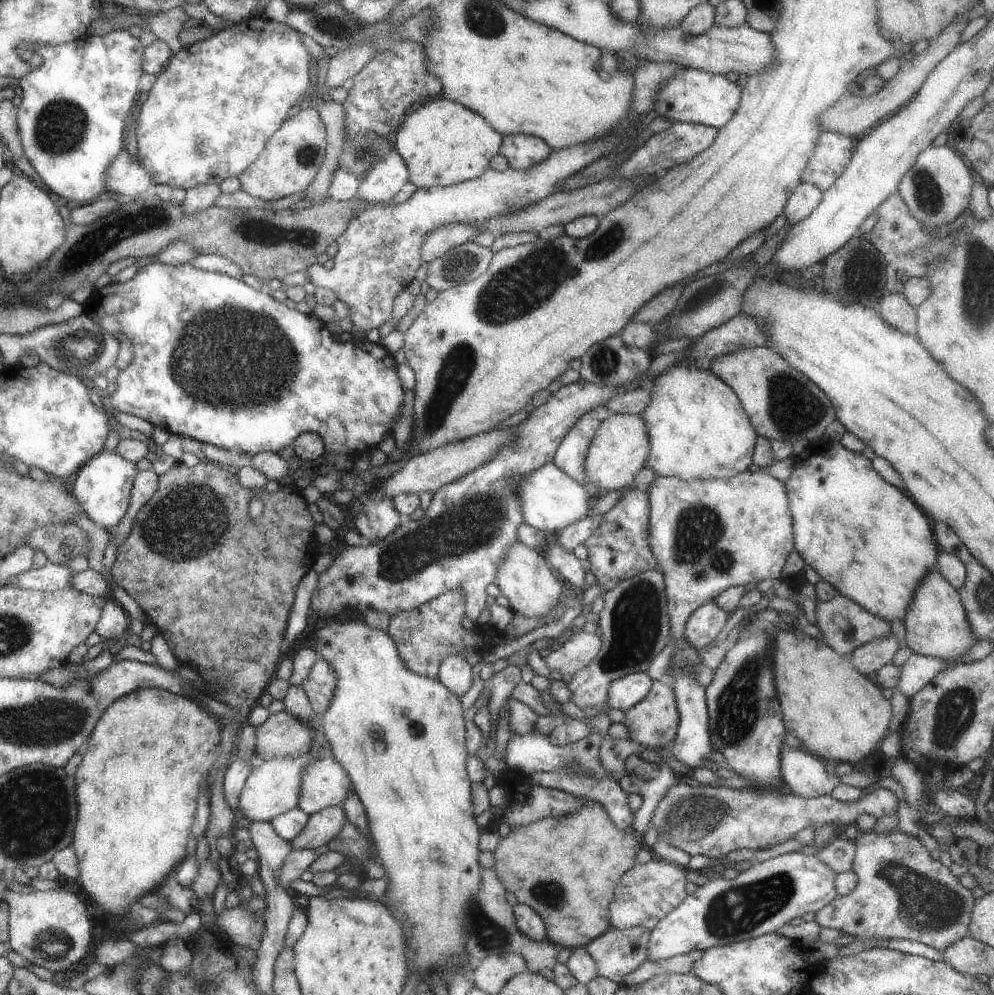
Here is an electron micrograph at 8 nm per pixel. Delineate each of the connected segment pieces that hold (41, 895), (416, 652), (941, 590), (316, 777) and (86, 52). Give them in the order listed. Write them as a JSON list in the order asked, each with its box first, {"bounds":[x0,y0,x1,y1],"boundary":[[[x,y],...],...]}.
[{"bounds":[3,889,91,976],"boundary":[[[65,889],[34,890],[16,893],[5,890],[3,900],[8,906],[7,948],[36,964],[50,970],[53,976],[79,962],[91,942],[91,922],[85,904],[75,894]]]},{"bounds":[385,591,483,679],"boundary":[[[447,591],[424,602],[417,609],[397,613],[389,619],[385,631],[396,646],[397,656],[411,672],[435,679],[438,666],[446,656],[464,656],[469,648],[477,654],[483,650],[483,636],[466,630],[460,624],[464,614],[463,597],[459,591]]]},{"bounds":[902,568,977,661],"boundary":[[[936,568],[926,573],[924,580],[915,590],[902,618],[902,624],[905,644],[913,653],[938,658],[940,661],[957,661],[977,641],[971,632],[957,590],[939,574]]]},{"bounds":[296,756,351,815],"boundary":[[[327,756],[309,761],[299,781],[299,796],[296,807],[306,815],[320,808],[340,806],[351,789],[342,766]]]},{"bounds":[16,29,143,204],"boundary":[[[112,29],[103,35],[82,36],[60,45],[39,45],[36,48],[42,63],[17,81],[21,94],[16,108],[16,131],[23,157],[43,180],[46,191],[79,204],[106,195],[104,172],[121,150],[123,126],[138,98],[137,82],[143,74],[143,49],[143,44],[127,29]]]}]

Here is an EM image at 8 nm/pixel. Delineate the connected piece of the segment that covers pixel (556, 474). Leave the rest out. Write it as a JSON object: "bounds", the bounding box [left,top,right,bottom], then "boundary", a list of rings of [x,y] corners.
{"bounds":[514,461,596,533],"boundary":[[[551,461],[524,475],[519,475],[514,482],[514,492],[522,522],[548,533],[557,532],[564,526],[583,518],[590,512],[589,508],[593,507],[596,500],[595,496],[583,488],[583,485],[573,481]]]}

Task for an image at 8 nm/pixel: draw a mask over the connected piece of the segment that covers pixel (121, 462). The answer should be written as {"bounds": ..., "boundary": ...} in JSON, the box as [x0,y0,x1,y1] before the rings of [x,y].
{"bounds":[71,449,135,531],"boundary":[[[101,449],[78,468],[71,482],[72,497],[78,502],[83,515],[97,527],[108,531],[109,528],[117,526],[123,518],[135,473],[134,463],[121,458],[113,451]]]}

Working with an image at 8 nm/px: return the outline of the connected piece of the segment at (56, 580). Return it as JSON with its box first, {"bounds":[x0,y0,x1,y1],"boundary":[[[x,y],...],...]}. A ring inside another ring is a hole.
{"bounds":[6,563,72,591],"boundary":[[[47,563],[42,568],[29,568],[6,578],[6,584],[22,589],[52,591],[71,588],[72,571],[66,565]]]}

